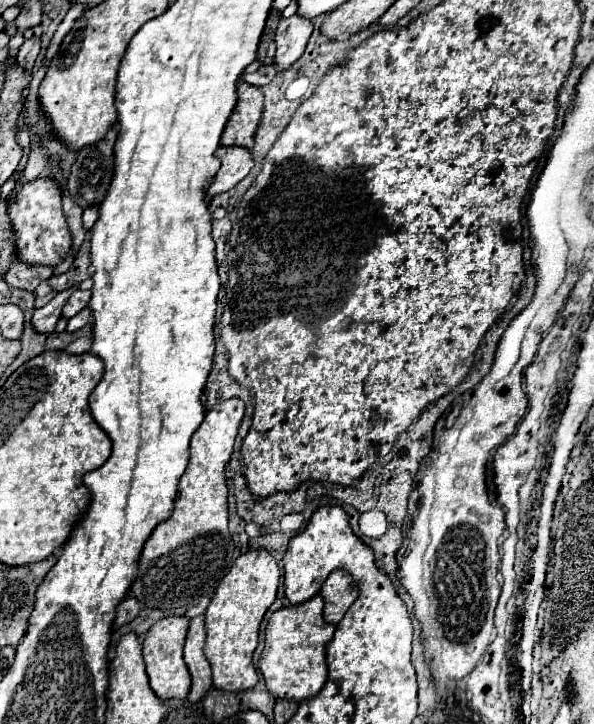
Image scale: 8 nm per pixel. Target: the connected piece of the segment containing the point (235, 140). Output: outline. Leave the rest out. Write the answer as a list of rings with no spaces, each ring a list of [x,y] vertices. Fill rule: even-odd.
[[[242,80],[238,84],[236,108],[230,114],[230,120],[226,122],[226,130],[220,138],[220,144],[252,148],[254,132],[256,132],[258,120],[262,116],[262,106],[264,106],[264,96],[262,96],[260,88]]]

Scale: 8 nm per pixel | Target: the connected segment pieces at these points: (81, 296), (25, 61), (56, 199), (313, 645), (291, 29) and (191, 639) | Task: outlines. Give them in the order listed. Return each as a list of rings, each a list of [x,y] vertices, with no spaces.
[[[80,288],[74,290],[72,296],[68,298],[68,302],[66,302],[64,308],[62,308],[62,316],[64,316],[64,318],[72,318],[72,316],[76,316],[82,308],[86,308],[90,296],[92,296],[90,290],[80,290]]]
[[[34,36],[34,38],[26,40],[26,42],[22,44],[22,48],[18,50],[16,64],[24,66],[28,72],[32,72],[32,66],[34,66],[34,60],[36,60],[38,52],[40,52],[40,38],[38,38],[38,36]]]
[[[36,178],[18,188],[16,202],[8,202],[8,216],[16,236],[16,254],[26,264],[48,264],[58,266],[72,246],[70,230],[62,214],[62,192],[56,180]]]
[[[316,594],[302,604],[280,608],[270,616],[270,622],[266,626],[266,646],[260,658],[260,672],[272,696],[302,702],[316,696],[328,680],[324,652],[328,640],[334,636],[336,626],[324,620],[322,608],[324,600],[320,594]]]
[[[290,16],[280,20],[276,28],[276,56],[274,66],[278,72],[288,70],[302,54],[312,34],[312,20],[302,16]]]
[[[196,616],[192,618],[184,646],[184,660],[192,674],[192,688],[188,694],[190,702],[200,702],[206,696],[206,692],[212,688],[212,672],[210,672],[210,662],[204,656],[204,642],[206,642],[204,616]]]

